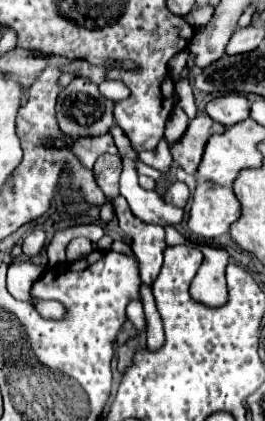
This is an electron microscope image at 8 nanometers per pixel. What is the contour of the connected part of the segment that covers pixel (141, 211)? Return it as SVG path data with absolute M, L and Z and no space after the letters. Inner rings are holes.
M111 125L107 131L115 145L119 147L119 153L123 157L123 173L121 173L121 195L127 199L131 211L135 217L139 217L143 223L155 223L161 227L167 225L179 225L183 221L183 209L169 205L161 199L155 201L155 191L147 191L139 187L138 173L135 168L135 161L138 157L136 151L131 149L129 139L117 125Z

